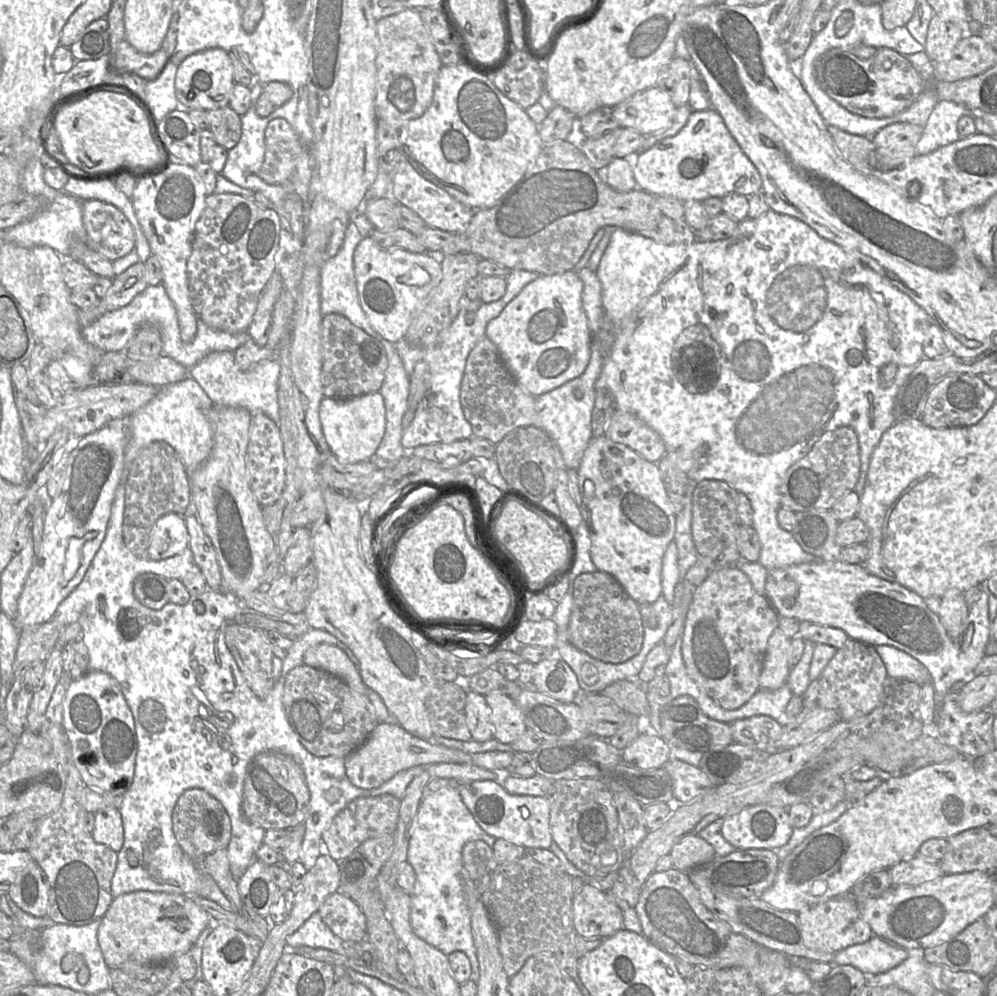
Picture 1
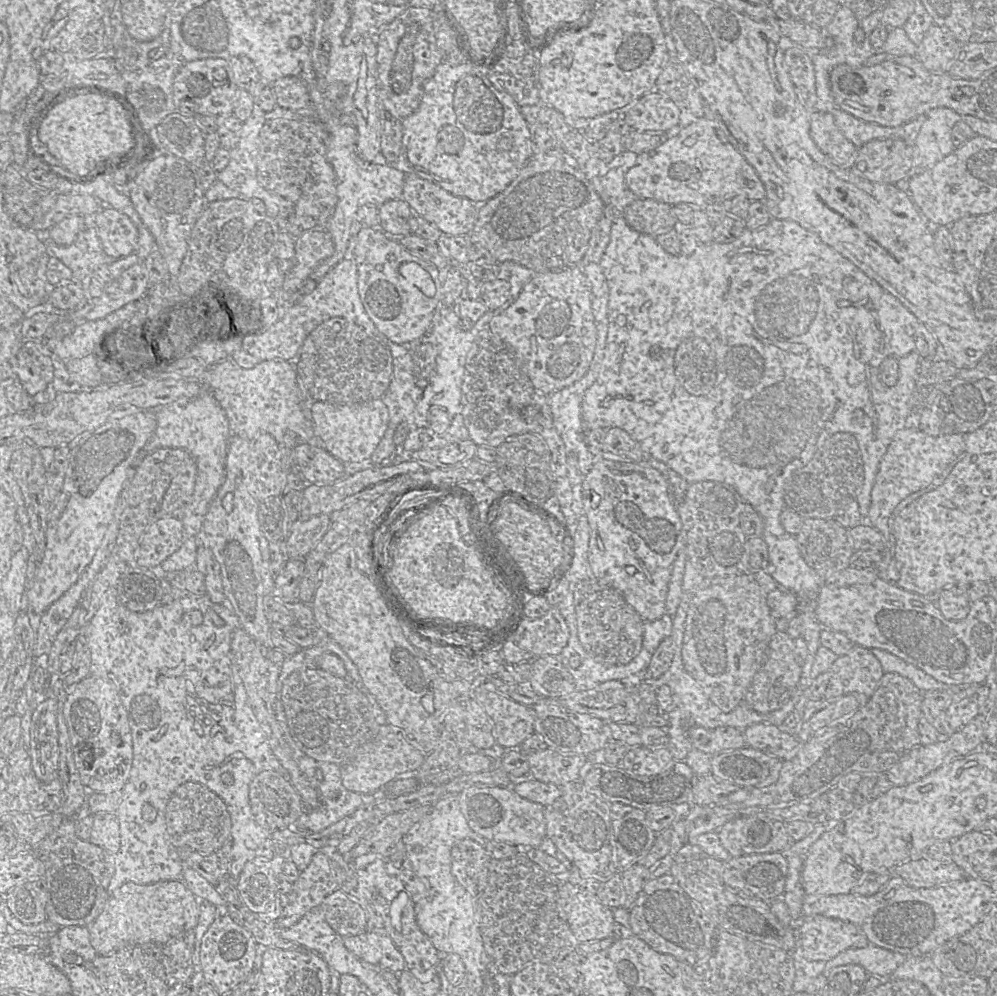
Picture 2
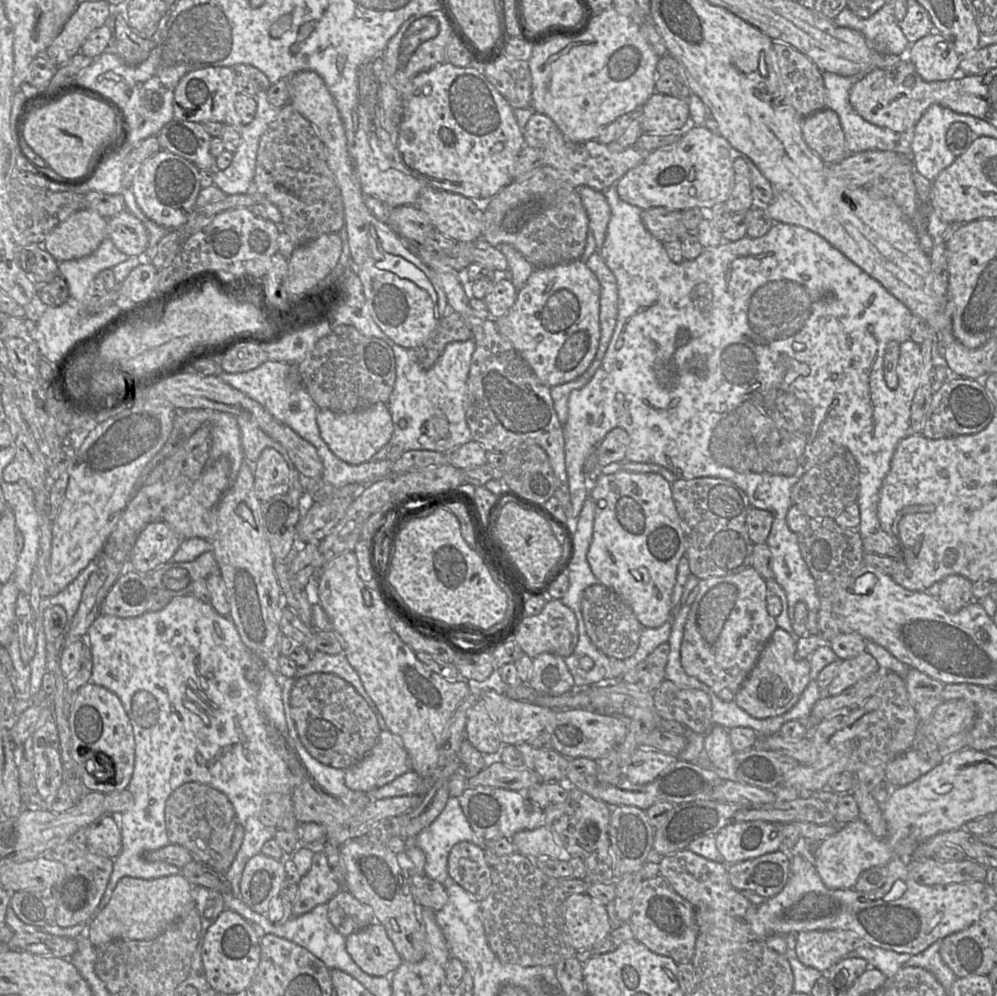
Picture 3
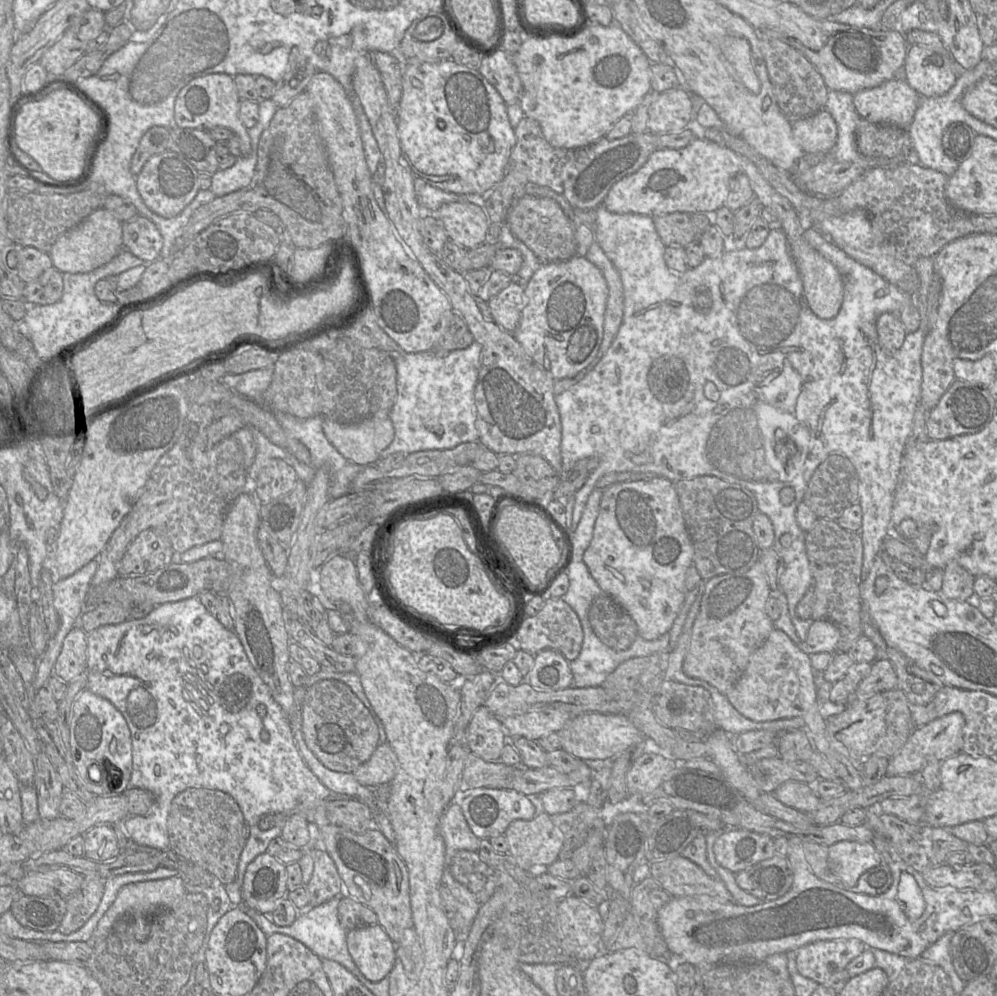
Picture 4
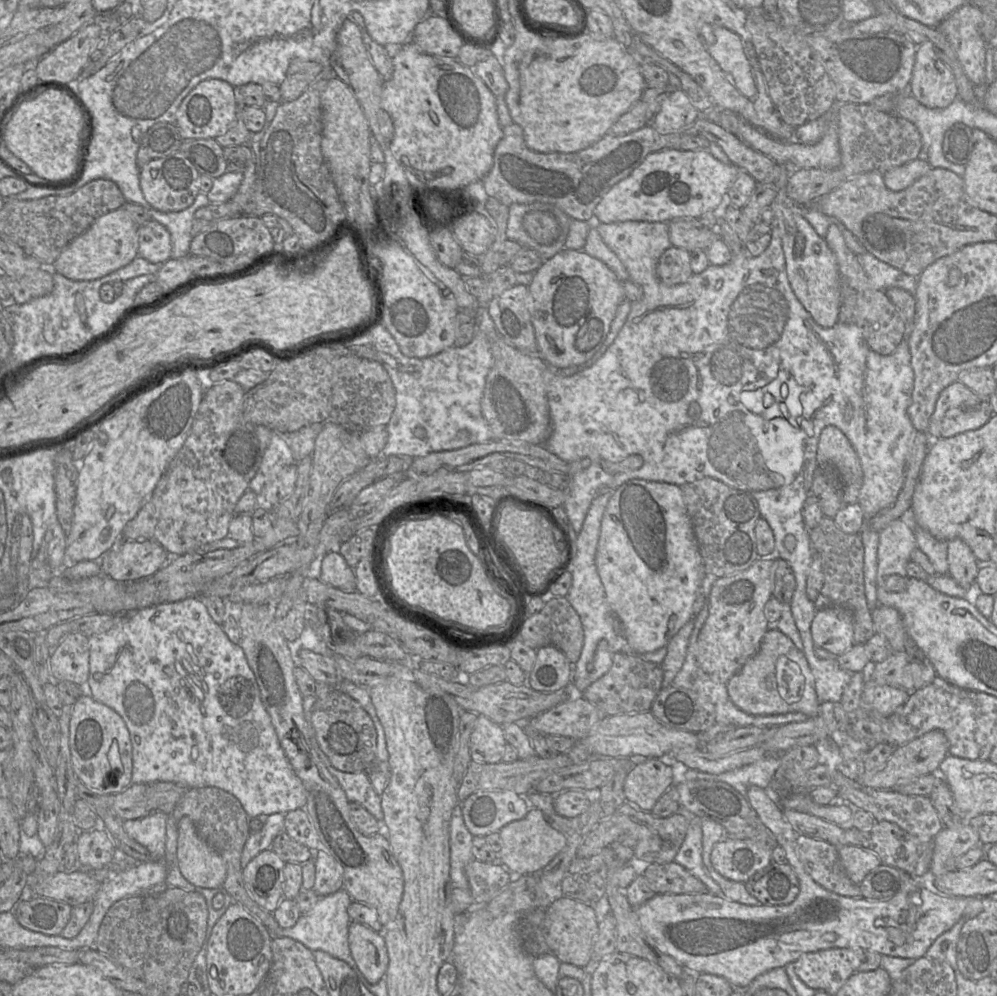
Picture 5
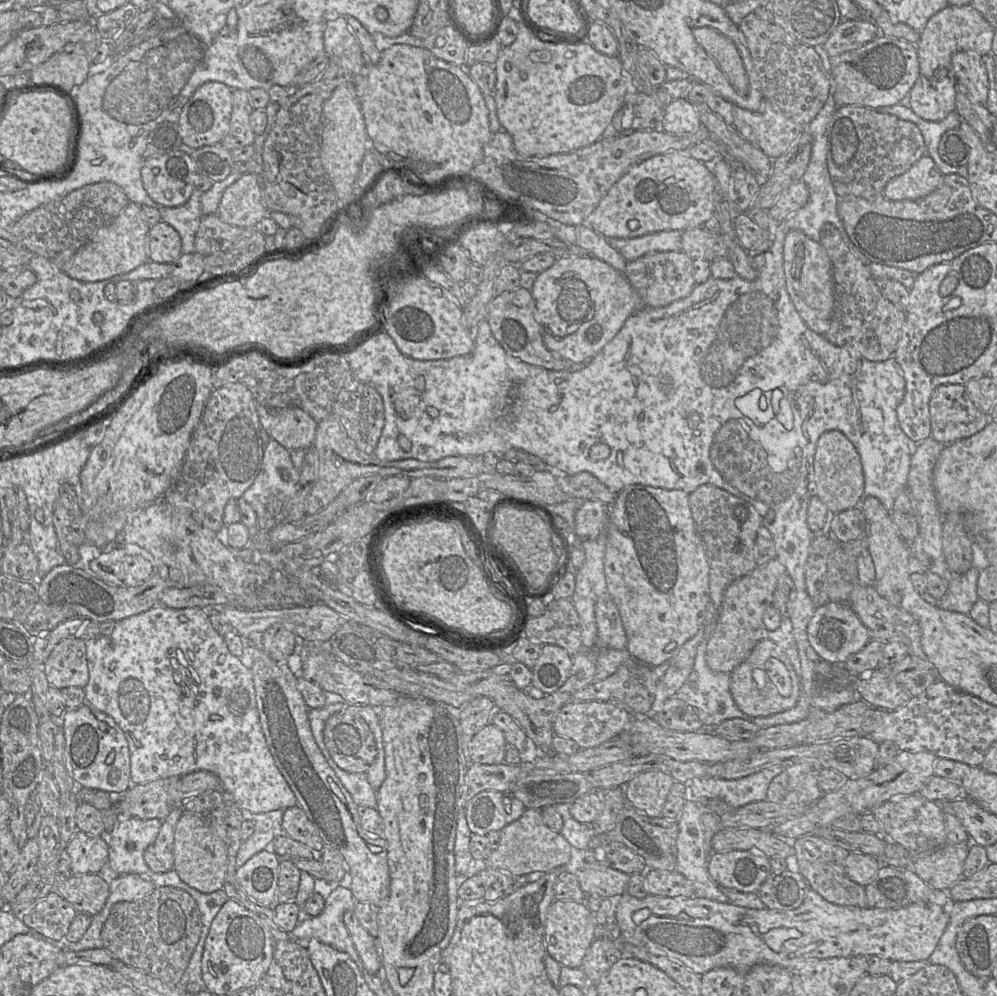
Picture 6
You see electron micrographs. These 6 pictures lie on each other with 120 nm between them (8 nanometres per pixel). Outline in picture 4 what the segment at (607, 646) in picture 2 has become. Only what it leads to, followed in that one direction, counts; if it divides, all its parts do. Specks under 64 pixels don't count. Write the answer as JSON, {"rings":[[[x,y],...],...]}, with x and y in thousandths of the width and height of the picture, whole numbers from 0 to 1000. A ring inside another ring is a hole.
{"rings":[[[603,595],[596,600],[590,620],[598,639],[615,653],[630,652],[640,639],[637,623],[609,596]]]}

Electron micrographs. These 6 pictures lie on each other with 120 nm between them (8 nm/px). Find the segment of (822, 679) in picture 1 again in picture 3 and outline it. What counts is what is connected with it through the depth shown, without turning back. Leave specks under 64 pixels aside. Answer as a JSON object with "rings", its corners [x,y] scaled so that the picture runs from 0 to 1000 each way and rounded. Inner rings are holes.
{"rings":[[[870,654],[857,661],[845,663],[842,677],[830,689],[828,697],[842,698],[861,684],[880,675],[882,671],[881,665]]]}

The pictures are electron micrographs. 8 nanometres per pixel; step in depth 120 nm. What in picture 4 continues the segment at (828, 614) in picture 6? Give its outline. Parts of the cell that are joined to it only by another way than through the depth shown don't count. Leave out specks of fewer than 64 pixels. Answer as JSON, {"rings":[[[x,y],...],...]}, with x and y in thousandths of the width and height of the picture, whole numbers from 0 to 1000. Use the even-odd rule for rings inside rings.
{"rings":[[[816,623],[810,633],[806,645],[801,642],[800,651],[810,658],[816,656],[830,655],[838,656],[843,642],[841,631],[832,623]]]}

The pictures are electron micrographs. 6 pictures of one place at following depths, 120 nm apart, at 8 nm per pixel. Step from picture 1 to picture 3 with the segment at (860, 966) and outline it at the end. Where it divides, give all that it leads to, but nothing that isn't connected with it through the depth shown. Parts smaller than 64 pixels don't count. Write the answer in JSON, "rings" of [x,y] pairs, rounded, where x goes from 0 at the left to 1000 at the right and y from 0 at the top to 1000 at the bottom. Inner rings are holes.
{"rings":[[[878,950],[862,951],[851,956],[847,961],[859,961],[868,963],[874,971],[883,974],[889,981],[894,981],[902,973],[908,970],[908,967],[915,959],[909,957],[900,957]]]}

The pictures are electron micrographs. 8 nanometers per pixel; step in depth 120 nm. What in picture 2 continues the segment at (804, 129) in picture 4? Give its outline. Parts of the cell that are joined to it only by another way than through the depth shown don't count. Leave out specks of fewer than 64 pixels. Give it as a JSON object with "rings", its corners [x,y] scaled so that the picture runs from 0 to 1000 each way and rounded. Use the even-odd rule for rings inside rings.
{"rings":[[[812,112],[812,136],[819,148],[835,162],[852,170],[859,160],[861,149],[852,142],[831,112]]]}

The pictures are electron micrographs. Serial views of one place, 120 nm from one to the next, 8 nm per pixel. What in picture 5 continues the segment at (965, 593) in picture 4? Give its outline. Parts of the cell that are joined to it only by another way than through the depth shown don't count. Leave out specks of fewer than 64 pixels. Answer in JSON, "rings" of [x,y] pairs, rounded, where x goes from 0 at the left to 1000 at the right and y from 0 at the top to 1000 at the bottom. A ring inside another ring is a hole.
{"rings":[[[963,540],[949,544],[951,577],[966,590],[977,589],[983,566],[974,551]]]}

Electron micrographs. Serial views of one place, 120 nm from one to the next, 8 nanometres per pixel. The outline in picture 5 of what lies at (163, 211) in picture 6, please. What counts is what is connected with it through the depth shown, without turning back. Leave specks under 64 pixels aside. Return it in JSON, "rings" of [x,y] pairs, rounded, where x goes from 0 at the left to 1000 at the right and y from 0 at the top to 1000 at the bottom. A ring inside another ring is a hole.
{"rings":[[[201,194],[194,205],[180,213],[160,213],[144,208],[151,220],[163,226],[171,234],[173,253],[172,260],[186,259],[191,256],[191,245],[195,238],[193,224],[196,213],[211,204],[208,195]]]}

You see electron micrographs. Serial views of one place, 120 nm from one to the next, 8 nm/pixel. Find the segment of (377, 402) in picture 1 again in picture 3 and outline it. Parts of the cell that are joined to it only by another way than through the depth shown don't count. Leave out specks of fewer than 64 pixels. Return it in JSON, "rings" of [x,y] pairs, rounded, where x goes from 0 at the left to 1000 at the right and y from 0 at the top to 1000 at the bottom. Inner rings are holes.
{"rings":[[[384,404],[352,415],[319,410],[318,426],[321,437],[330,451],[340,461],[352,467],[371,463],[391,443],[395,432],[390,410],[388,405]]]}

